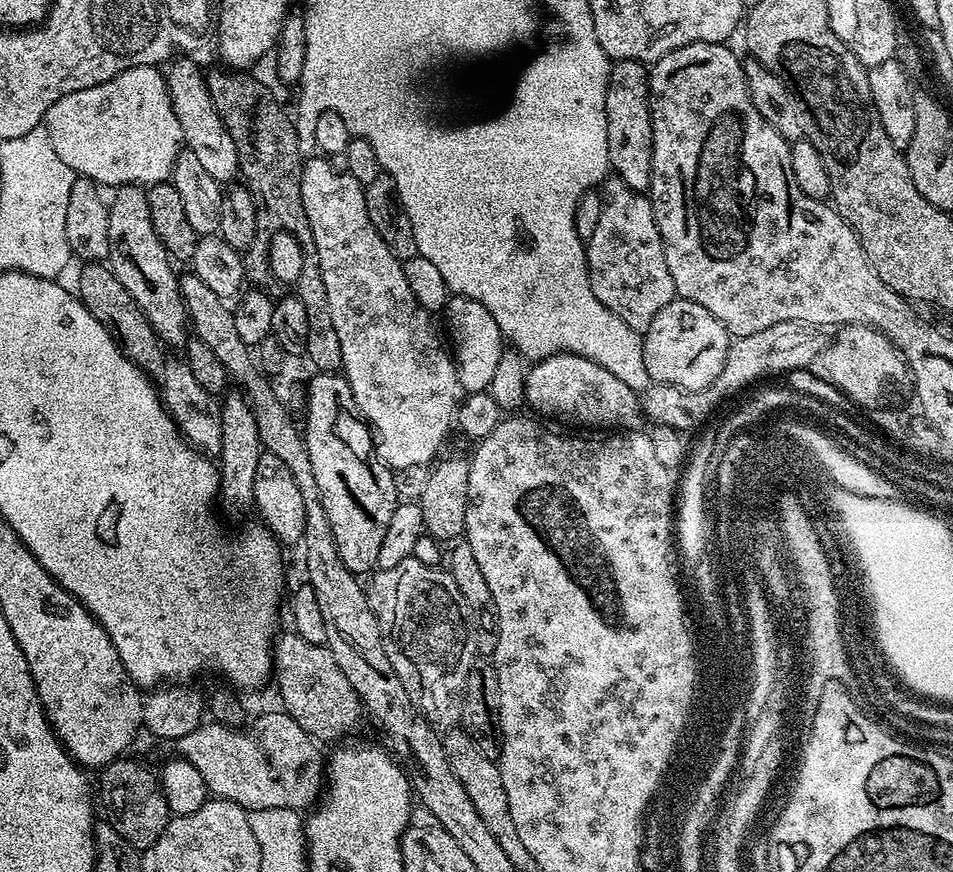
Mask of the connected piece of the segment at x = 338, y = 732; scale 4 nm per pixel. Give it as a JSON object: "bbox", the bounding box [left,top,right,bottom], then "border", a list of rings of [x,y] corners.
{"bbox":[274,630,366,742],"border":[[[295,630],[289,632],[281,631],[278,639],[274,644],[274,681],[280,687],[280,700],[283,711],[294,718],[294,722],[298,722],[298,726],[302,726],[302,730],[306,730],[317,742],[325,742],[324,740],[343,741],[356,727],[360,724],[360,719],[365,719],[366,709],[360,700],[359,694],[354,690],[354,686],[350,686],[350,678],[346,678],[346,674],[342,674],[342,666],[338,666],[338,662],[334,662],[334,654],[328,647],[323,644],[311,644]]]}

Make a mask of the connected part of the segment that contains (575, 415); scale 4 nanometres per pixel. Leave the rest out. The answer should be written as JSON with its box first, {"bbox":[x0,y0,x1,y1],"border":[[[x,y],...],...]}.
{"bbox":[525,352,642,430],"border":[[[557,352],[555,356],[535,361],[527,369],[525,398],[527,407],[541,412],[536,413],[541,417],[557,416],[558,419],[569,420],[572,424],[585,424],[588,427],[585,429],[588,430],[636,430],[641,427],[642,409],[637,389],[631,388],[627,380],[614,378],[614,374],[598,366],[598,362],[590,362],[590,358],[575,356],[572,352]]]}

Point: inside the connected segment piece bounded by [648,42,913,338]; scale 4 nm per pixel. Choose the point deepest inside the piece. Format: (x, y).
(741, 240)

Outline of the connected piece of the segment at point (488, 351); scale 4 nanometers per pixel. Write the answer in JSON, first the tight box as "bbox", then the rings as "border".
{"bbox":[442,295,506,393],"border":[[[449,295],[448,305],[444,307],[442,319],[448,323],[448,332],[452,335],[450,351],[456,362],[456,373],[461,389],[465,393],[489,391],[491,380],[497,373],[499,359],[506,349],[506,341],[502,330],[498,330],[498,322],[482,306],[472,298],[465,296]]]}

